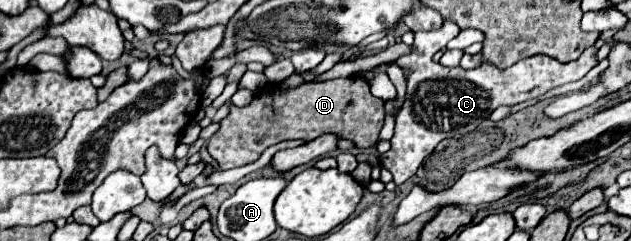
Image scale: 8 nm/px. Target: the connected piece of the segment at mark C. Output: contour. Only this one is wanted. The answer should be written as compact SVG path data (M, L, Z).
M443 21L439 29L432 31L415 31L413 49L409 55L403 55L399 61L405 63L399 67L409 69L407 77L407 95L405 105L397 115L395 121L395 135L391 139L391 149L379 157L381 165L393 175L393 181L397 185L405 183L409 177L415 175L415 171L421 167L423 159L429 157L435 149L435 145L443 139L459 139L479 127L479 123L489 117L497 107L501 105L517 105L527 99L539 97L547 93L549 89L555 89L559 85L579 81L585 77L595 65L597 65L597 47L587 47L577 61L571 63L557 63L555 59L549 59L547 55L537 55L529 59L521 59L509 69L497 69L489 65L481 65L479 69L449 69L439 63L423 63L431 59L437 51L445 47L449 39L453 39L459 33L459 27L451 21Z

